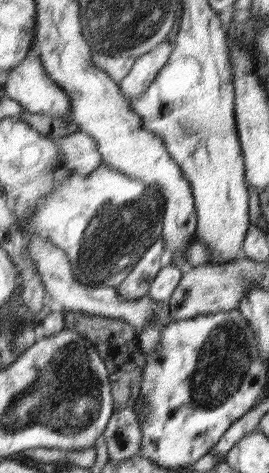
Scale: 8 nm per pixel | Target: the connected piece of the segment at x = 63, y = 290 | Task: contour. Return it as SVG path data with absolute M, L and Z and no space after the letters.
M34 234L28 236L28 239L27 252L35 265L34 269L41 279L45 291L48 291L48 295L52 297L53 301L62 305L64 310L82 311L94 316L102 315L112 319L123 319L137 333L143 330L149 319L166 326L171 321L167 303L154 301L148 294L135 300L125 300L122 296L119 296L116 288L107 285L99 285L95 288L82 285L76 281L69 259L63 249L56 247L44 235Z

